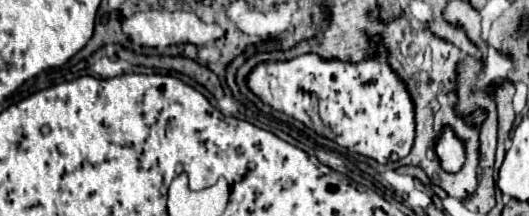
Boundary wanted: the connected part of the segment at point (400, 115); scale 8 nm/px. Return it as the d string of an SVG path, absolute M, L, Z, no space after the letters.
M374 35L370 41L378 43L376 53L358 63L304 53L286 61L258 63L248 73L246 85L262 103L302 121L340 147L378 163L394 163L412 149L416 135L414 103L408 87L396 79L398 73L390 67L388 51L380 43L380 37Z

